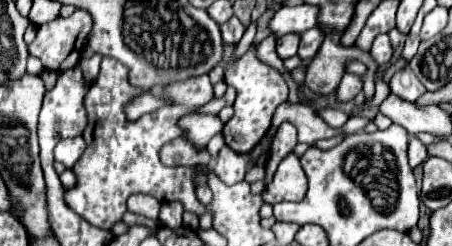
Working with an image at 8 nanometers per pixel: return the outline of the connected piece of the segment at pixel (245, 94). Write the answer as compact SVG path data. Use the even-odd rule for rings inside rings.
M236 43L224 45L222 53L222 67L224 67L224 83L232 85L236 89L236 101L234 101L234 117L224 125L222 133L226 139L226 145L238 153L248 153L268 131L274 109L288 99L288 85L284 81L284 75L262 63L256 57L256 45L250 45L250 49L242 57L234 57Z

